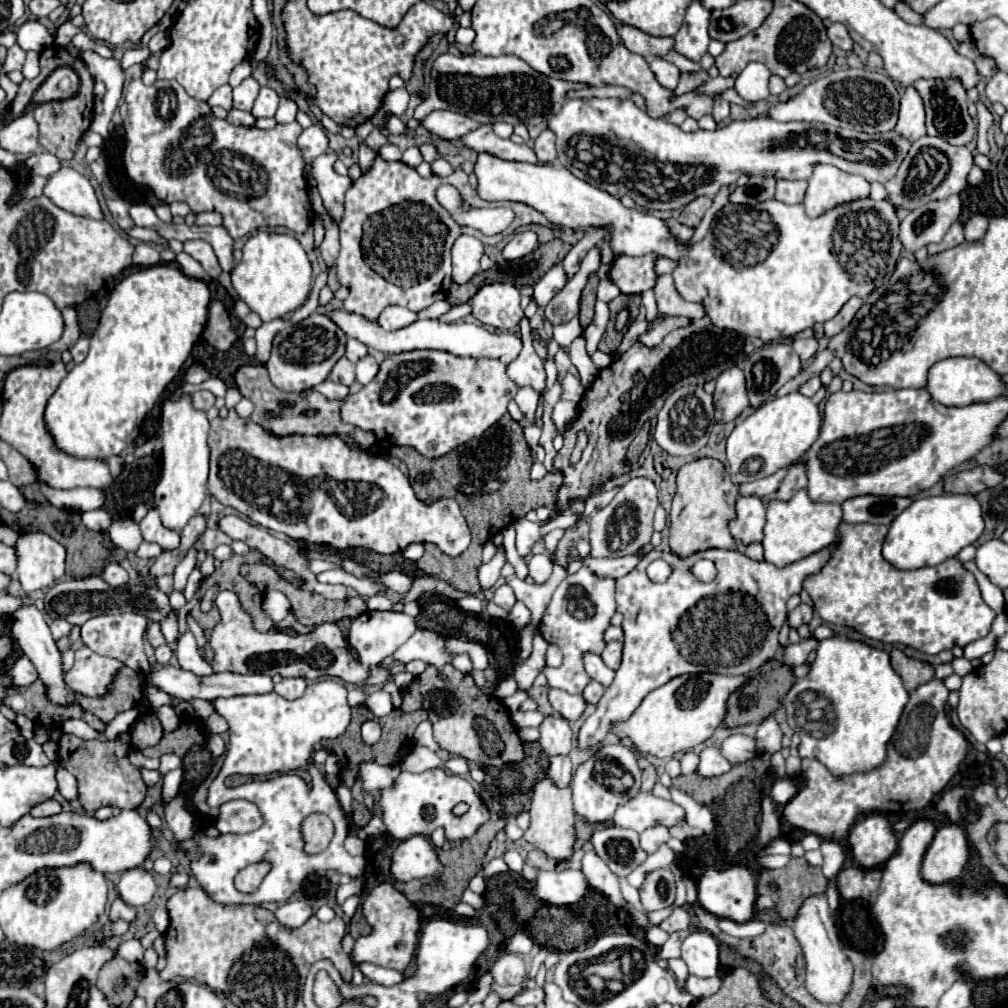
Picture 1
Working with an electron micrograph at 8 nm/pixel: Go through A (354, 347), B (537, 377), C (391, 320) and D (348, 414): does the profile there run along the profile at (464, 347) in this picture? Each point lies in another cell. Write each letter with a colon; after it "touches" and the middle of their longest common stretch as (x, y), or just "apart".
A: touches (360, 342)
B: touches (519, 348)
C: touches (397, 328)
D: touches (448, 352)

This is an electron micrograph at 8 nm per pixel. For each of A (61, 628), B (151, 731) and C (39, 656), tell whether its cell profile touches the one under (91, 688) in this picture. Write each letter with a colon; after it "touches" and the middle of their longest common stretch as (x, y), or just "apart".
A: apart
B: apart
C: touches (66, 684)

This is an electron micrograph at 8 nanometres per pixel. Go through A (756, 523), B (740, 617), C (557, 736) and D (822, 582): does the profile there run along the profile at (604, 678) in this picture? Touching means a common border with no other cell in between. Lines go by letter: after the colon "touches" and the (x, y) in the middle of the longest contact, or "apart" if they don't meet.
A: apart
B: touches (612, 680)
C: apart
D: apart

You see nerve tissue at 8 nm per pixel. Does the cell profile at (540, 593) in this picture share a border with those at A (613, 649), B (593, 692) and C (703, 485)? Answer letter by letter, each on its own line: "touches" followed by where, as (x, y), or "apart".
A: apart
B: apart
C: apart

